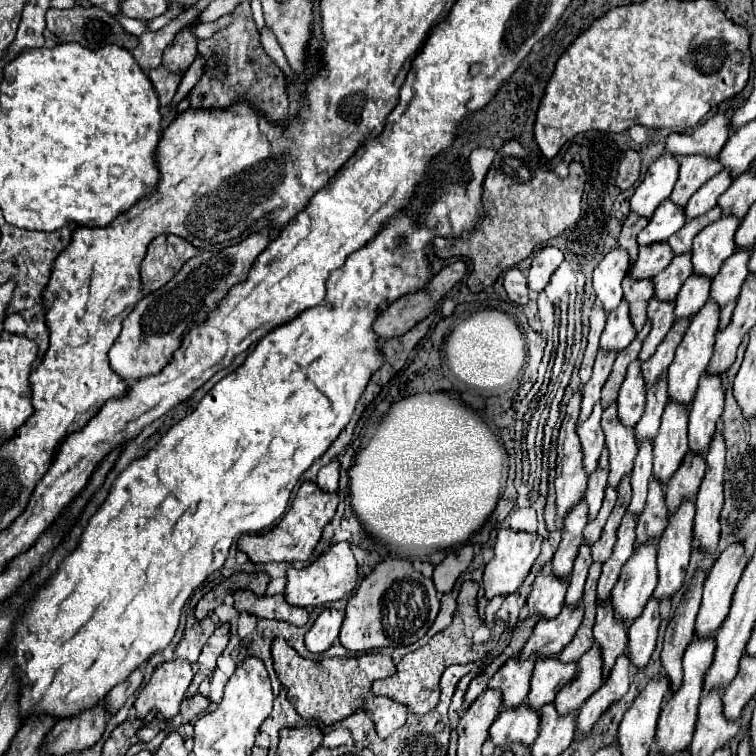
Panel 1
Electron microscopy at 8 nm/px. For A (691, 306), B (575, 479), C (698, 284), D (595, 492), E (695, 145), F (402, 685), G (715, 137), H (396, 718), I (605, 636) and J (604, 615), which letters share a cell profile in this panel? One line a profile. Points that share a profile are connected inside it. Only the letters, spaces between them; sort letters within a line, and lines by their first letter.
A C
B
D
E G
F
H
I J

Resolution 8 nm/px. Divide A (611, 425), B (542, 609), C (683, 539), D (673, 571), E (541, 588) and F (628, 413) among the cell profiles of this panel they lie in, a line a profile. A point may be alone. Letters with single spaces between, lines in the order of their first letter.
A
B E
C D
F

